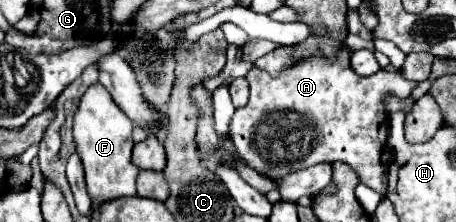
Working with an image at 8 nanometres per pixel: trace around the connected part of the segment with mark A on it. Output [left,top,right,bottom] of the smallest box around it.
[228,44,416,194]

